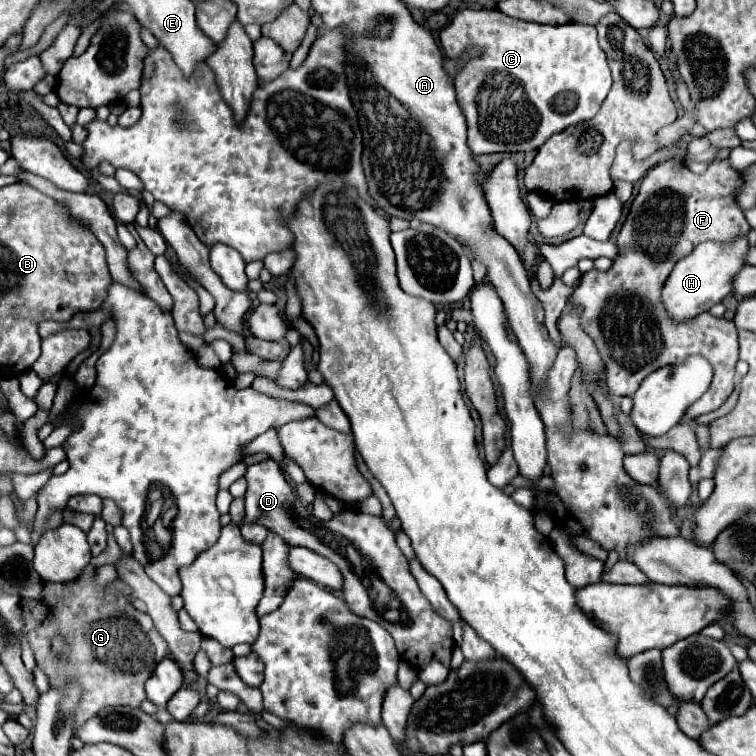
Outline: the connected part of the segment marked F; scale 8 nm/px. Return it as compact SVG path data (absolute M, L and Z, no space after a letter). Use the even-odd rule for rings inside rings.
M670 159L666 163L658 163L648 171L648 175L642 179L640 191L632 203L632 209L628 213L626 223L622 225L616 243L618 243L618 255L612 261L612 267L608 271L592 269L582 275L580 285L572 291L568 297L568 305L580 311L580 325L582 329L594 339L596 349L606 365L606 383L610 395L624 397L634 395L634 391L640 387L642 379L664 365L682 363L688 355L704 355L712 367L714 367L714 381L710 385L710 391L698 399L698 403L690 405L684 419L692 421L702 413L716 411L734 391L734 367L738 361L738 331L732 321L724 317L714 317L710 313L696 315L688 321L672 321L664 303L662 303L662 287L668 275L672 273L674 265L690 255L696 245L702 241L720 241L730 243L730 239L736 239L738 235L746 235L750 231L750 225L746 223L744 213L736 205L736 189L740 187L740 173L728 163L728 159L712 161L706 169L706 173L696 175L680 159Z

